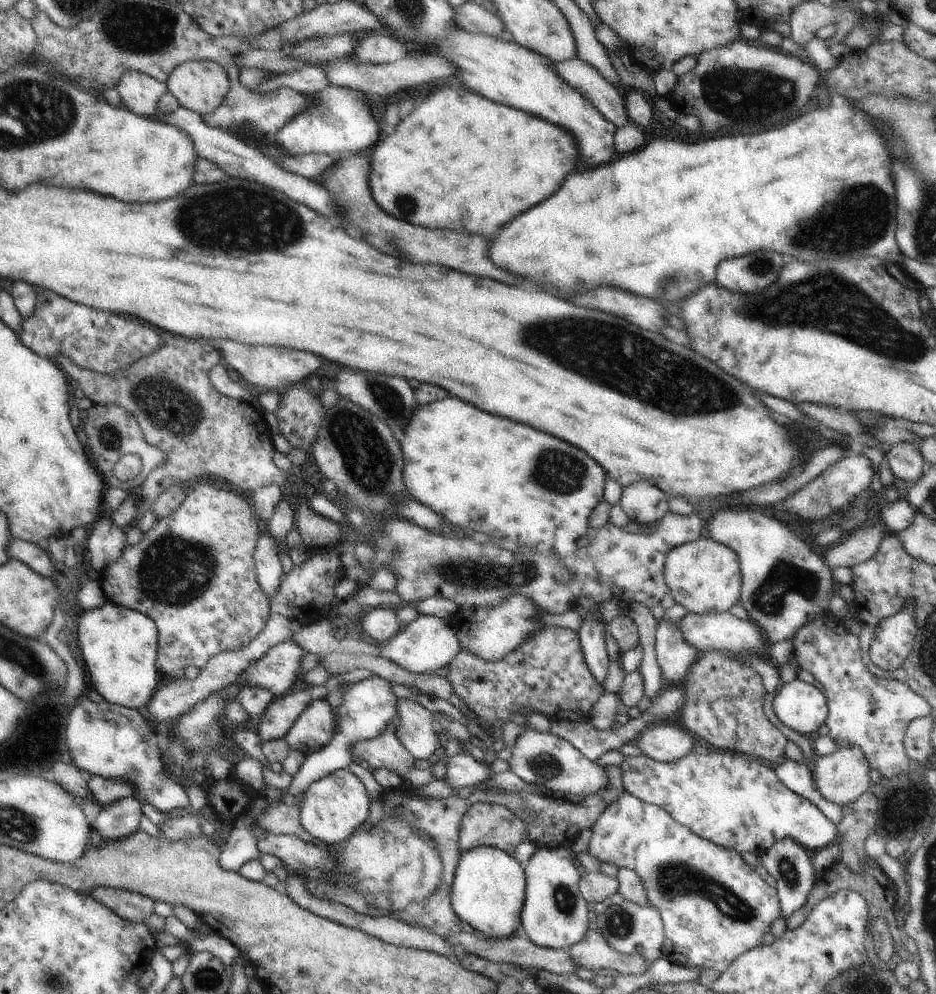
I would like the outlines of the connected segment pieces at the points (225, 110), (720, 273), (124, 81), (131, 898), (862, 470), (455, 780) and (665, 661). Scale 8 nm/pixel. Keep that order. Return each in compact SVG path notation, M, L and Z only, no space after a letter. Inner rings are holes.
M232 64L228 69L228 77L230 79L230 92L226 96L226 99L220 104L217 110L214 110L212 114L202 115L202 120L212 126L212 128L220 128L220 130L238 130L238 128L244 128L248 130L248 126L252 130L260 130L264 132L268 137L272 137L283 125L290 122L296 114L300 114L302 110L306 110L310 104L316 104L312 100L308 100L308 95L298 93L282 86L266 94L258 94L257 92L248 91L242 84L240 84L240 68L236 64Z
M756 252L738 260L726 260L716 268L716 283L730 292L756 294L778 280L788 256L774 252Z
M134 70L122 74L115 88L128 111L146 117L157 113L158 102L167 92L166 83Z
M96 888L91 896L120 918L134 923L146 922L156 906L156 901L148 896L125 889Z
M862 453L858 454L858 456L848 454L844 460L832 464L820 476L814 478L810 484L800 488L799 492L794 492L787 500L779 501L775 508L796 514L800 519L808 523L816 522L816 520L832 516L832 514L846 507L846 504L856 500L860 494L869 491L874 476L876 476L876 472L874 472L872 462L870 462L870 458L866 454Z
M467 750L448 758L446 768L448 769L445 775L446 782L459 792L469 792L476 784L482 784L482 782L486 782L486 780L490 780L494 776L490 765L476 760Z
M660 622L655 633L655 654L663 680L669 684L682 684L687 678L690 666L700 653L690 646L676 622Z

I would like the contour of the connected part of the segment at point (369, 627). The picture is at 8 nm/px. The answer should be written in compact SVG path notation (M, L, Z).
M378 606L369 609L368 614L362 619L362 628L376 643L391 640L402 629L402 624L397 619L395 606Z

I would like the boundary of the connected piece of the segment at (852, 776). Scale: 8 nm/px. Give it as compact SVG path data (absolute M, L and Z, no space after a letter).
M858 746L837 749L817 761L813 772L816 790L836 806L852 804L869 791L870 766Z

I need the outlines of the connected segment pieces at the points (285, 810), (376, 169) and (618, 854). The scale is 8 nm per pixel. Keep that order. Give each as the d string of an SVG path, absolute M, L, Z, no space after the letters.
M297 799L296 803L293 806L286 806L284 802L278 802L278 804L272 804L272 806L268 806L268 808L266 808L266 812L264 812L264 814L262 814L260 818L258 818L258 822L256 822L256 824L258 824L258 829L261 828L263 830L266 830L267 832L272 832L274 834L296 836L296 838L300 838L300 840L304 840L304 842L315 842L315 844L321 843L321 842L316 842L315 838L312 837L300 825L300 822L299 822L300 806L301 806L300 799Z
M451 86L436 92L436 94L430 94L406 120L402 120L397 126L398 128L393 134L386 136L386 138L381 137L379 143L374 144L373 149L368 151L370 159L370 182L368 182L368 186L370 186L372 198L376 200L376 204L384 212L417 226L450 228L450 230L462 230L462 232L468 232L468 234L486 234L486 236L498 234L498 228L506 226L514 216L526 212L528 208L532 208L532 206L544 202L546 198L550 198L552 194L556 194L562 188L566 176L578 166L576 138L568 130L564 130L564 128L560 128L560 126L556 126L548 120L542 120L538 116L532 116L524 110L511 108L501 103L496 104L496 102L465 88L459 90Z
M626 793L600 814L587 848L588 854L596 856L600 863L611 862L618 869L630 868L640 876L649 904L660 912L664 924L662 955L680 967L714 969L722 974L738 956L761 945L772 923L781 917L778 890L768 886L755 868L744 862L740 853L699 838L676 822L664 808L643 802L636 796Z

